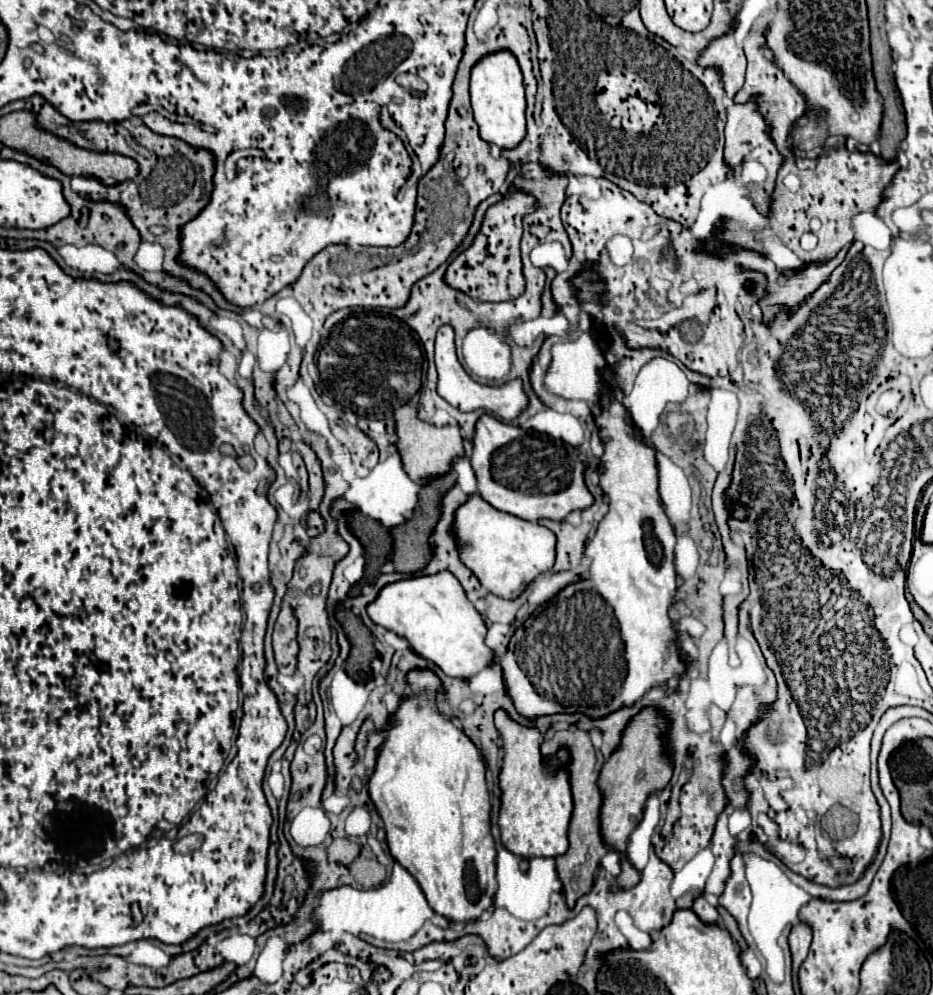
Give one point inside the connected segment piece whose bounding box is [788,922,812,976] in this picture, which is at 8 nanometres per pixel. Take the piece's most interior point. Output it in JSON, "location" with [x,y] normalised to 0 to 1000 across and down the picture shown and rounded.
{"location":[857,942]}

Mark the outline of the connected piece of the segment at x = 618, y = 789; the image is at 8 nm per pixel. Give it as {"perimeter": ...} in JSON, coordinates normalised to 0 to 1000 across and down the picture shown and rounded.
{"perimeter":[[[690,712],[673,728],[673,732],[669,734],[665,752],[647,766],[647,770],[643,774],[641,790],[643,790],[645,802],[647,802],[645,812],[643,812],[643,830],[645,830],[647,846],[665,858],[667,876],[660,884],[660,890],[665,894],[677,892],[686,884],[684,874],[671,862],[673,842],[675,842],[677,834],[682,832],[682,828],[688,824],[690,810],[692,810],[692,804],[697,802],[697,798],[712,794],[712,790],[720,782],[720,766],[716,760],[712,760],[712,744],[707,742],[707,740],[712,740],[714,730],[716,730],[714,722],[703,712]]]}

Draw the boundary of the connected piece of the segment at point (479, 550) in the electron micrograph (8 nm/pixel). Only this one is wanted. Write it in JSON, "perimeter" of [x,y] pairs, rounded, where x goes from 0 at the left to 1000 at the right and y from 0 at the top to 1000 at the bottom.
{"perimeter":[[[512,496],[491,511],[487,527],[489,543],[495,549],[495,565],[512,579],[514,587],[538,601],[555,601],[564,589],[581,575],[587,575],[596,563],[596,539],[577,525],[566,525],[555,519],[532,513]]]}

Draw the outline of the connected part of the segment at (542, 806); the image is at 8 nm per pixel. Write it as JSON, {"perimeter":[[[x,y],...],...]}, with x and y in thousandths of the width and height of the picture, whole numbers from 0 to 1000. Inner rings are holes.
{"perimeter":[[[534,714],[529,718],[532,732],[540,744],[540,762],[538,762],[538,774],[536,774],[536,838],[538,838],[538,850],[557,862],[594,862],[609,854],[609,826],[613,818],[613,800],[611,800],[611,788],[607,788],[607,774],[602,772],[602,766],[607,766],[607,756],[598,756],[598,760],[592,764],[594,772],[583,774],[581,758],[579,758],[579,736],[574,732],[564,732],[547,724],[542,716]]]}

